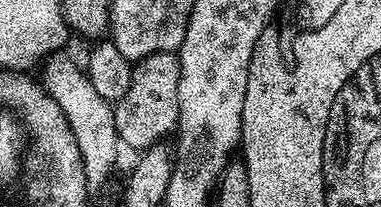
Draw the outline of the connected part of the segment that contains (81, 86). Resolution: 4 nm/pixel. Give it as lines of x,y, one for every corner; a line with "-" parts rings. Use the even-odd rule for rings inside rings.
63,51
52,53
46,58
42,62
42,69
43,90
57,101
57,107
61,107
61,111
65,111
69,127
73,129
73,139
77,139
77,147
83,156
88,190
95,191
110,179
110,168
115,163
115,148
120,148
121,145
115,130
115,110
112,102
99,94
85,70
77,67

